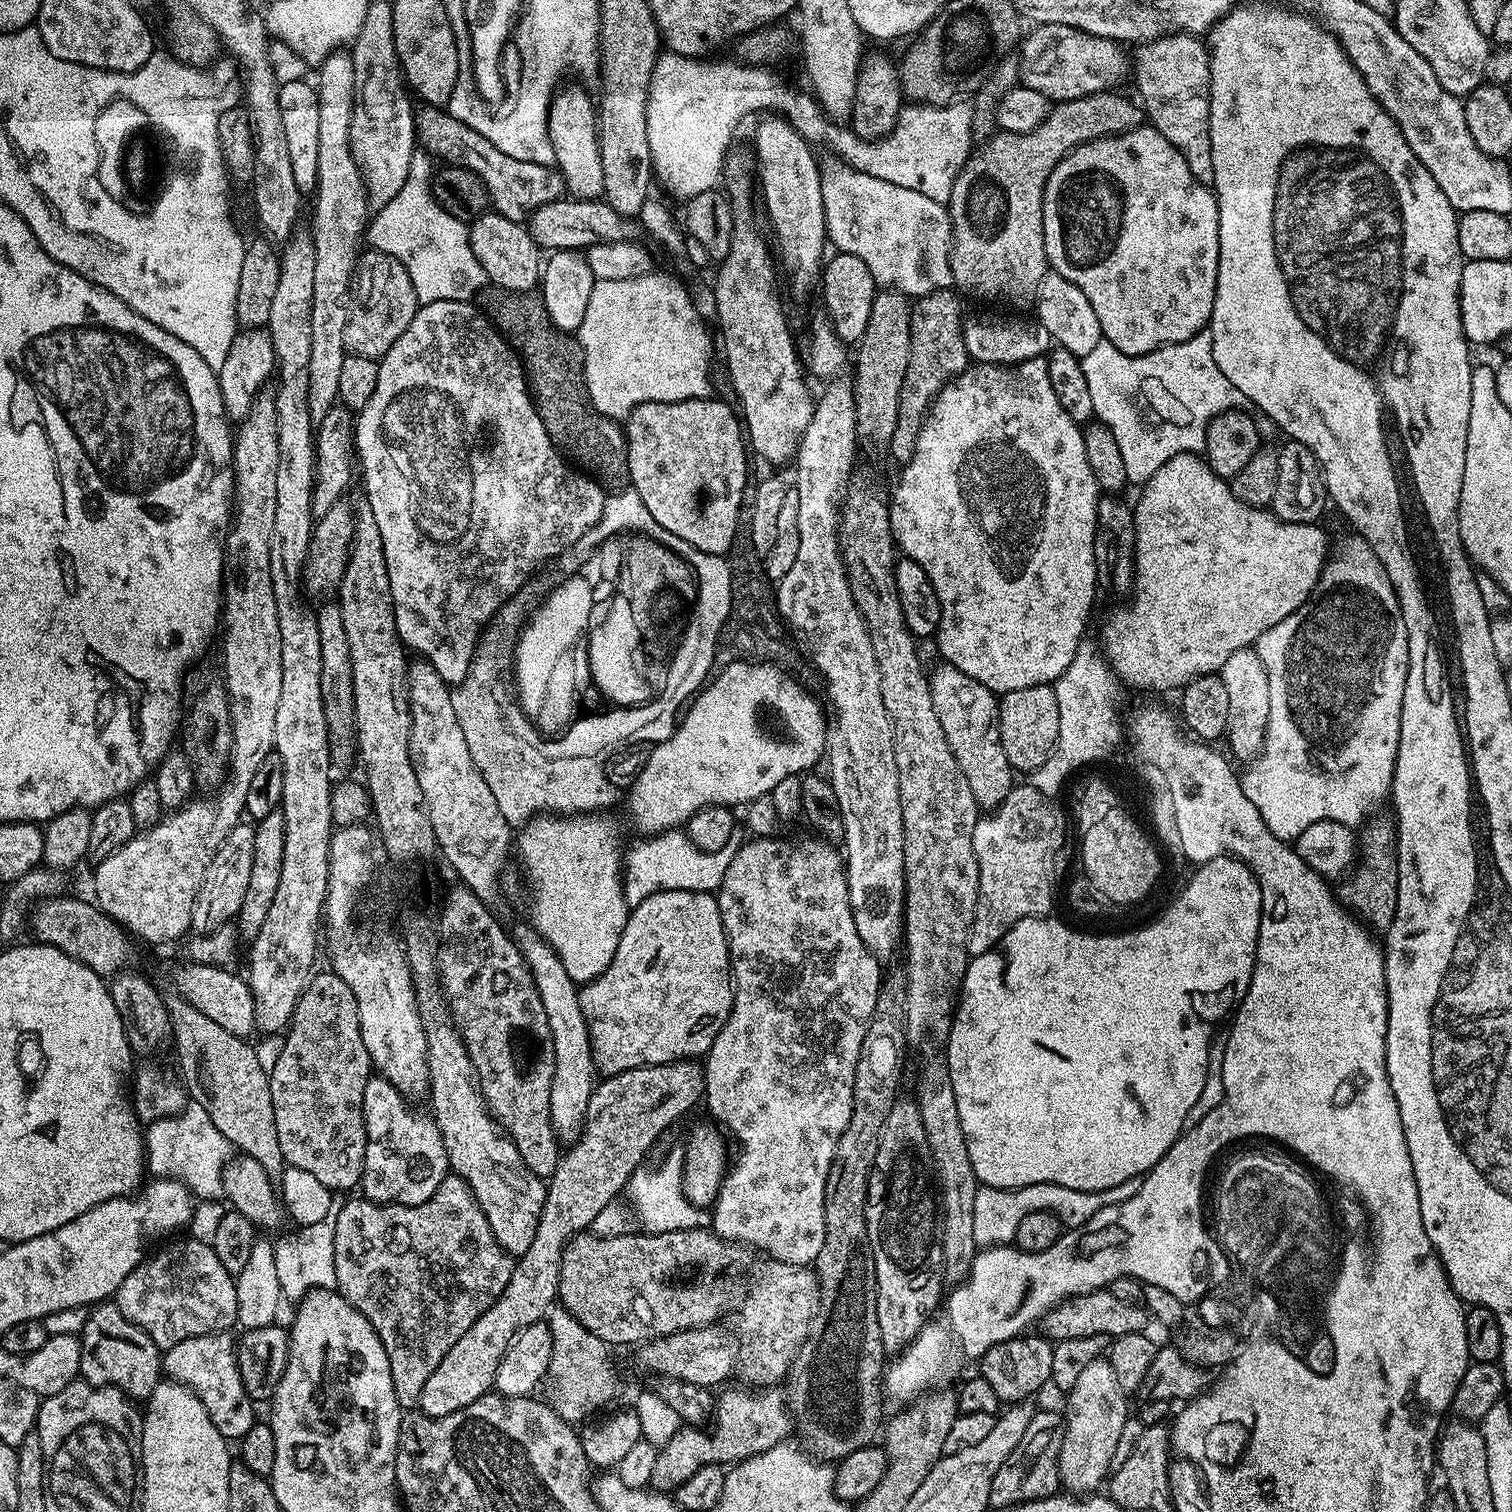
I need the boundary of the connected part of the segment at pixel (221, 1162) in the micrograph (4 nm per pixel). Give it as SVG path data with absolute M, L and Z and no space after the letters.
M193 1103L190 1108L177 1110L169 1118L153 1121L146 1130L146 1168L157 1177L172 1177L184 1181L189 1189L194 1190L197 1197L204 1200L221 1199L224 1196L224 1169L229 1163L230 1143L223 1136L221 1130L214 1126L203 1106Z

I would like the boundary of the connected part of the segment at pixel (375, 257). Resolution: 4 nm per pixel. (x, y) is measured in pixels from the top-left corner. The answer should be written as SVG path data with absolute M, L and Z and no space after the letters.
M375 250L365 251L358 261L358 275L354 281L354 303L350 322L346 322L345 349L351 355L379 361L381 356L387 355L394 342L402 338L416 314L417 307L414 282L410 282L406 266L402 266L398 258L390 258L390 254Z

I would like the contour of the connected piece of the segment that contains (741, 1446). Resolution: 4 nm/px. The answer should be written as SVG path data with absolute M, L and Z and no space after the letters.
M768 1386L755 1396L752 1392L724 1392L717 1395L714 1400L714 1411L716 1410L716 1425L712 1432L703 1432L700 1426L682 1426L656 1453L654 1462L654 1474L652 1475L651 1487L661 1493L669 1493L686 1483L698 1470L702 1470L711 1464L721 1466L735 1466L742 1460L748 1460L752 1456L758 1456L770 1450L776 1444L783 1444L788 1437L788 1408L784 1405L784 1396L776 1389L776 1386Z

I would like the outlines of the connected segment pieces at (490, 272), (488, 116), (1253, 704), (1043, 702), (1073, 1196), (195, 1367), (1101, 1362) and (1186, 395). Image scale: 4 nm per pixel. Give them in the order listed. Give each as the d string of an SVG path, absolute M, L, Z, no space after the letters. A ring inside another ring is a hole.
M495 210L485 211L471 221L469 236L472 249L482 262L489 281L497 288L511 292L531 293L542 280L542 249L532 237L531 231L521 221L506 218ZM524 227L524 228L523 228Z
M526 86L526 91L521 94L512 94L507 97L507 105L511 105L511 110L505 108L484 108L478 114L478 118L471 120L470 126L488 139L496 149L500 149L504 154L510 154L512 158L520 161L534 161L545 166L553 163L551 144L548 136L548 104L552 99L551 87L547 87L540 92L534 92L532 86Z
M1252 648L1238 650L1226 658L1218 675L1226 682L1226 691L1230 698L1230 714L1228 715L1227 751L1240 760L1255 761L1264 751L1264 741L1268 737L1268 719L1270 718L1270 682L1266 678L1266 670Z
M1034 684L1020 690L1010 690L999 697L1000 737L1006 758L1017 773L1030 774L1054 750L1058 742L1058 698L1052 684Z
M1139 1179L1127 1180L1110 1190L1101 1192L1083 1192L1070 1190L1066 1186L1057 1184L1035 1184L1021 1188L985 1188L980 1186L974 1197L974 1242L981 1249L991 1246L1008 1246L1015 1241L1018 1225L1026 1214L1046 1210L1056 1213L1069 1229L1083 1228L1084 1223L1098 1210L1111 1204L1120 1204L1130 1199L1138 1190Z
M219 1330L217 1332L207 1332L206 1334L202 1334L201 1336L195 1336L194 1338L186 1338L186 1342L178 1342L178 1346L174 1346L173 1348L167 1349L163 1353L162 1356L162 1368L165 1373L169 1377L172 1377L174 1380L178 1381L181 1384L187 1384L189 1388L192 1389L193 1392L196 1393L196 1397L206 1406L206 1410L210 1414L210 1418L214 1422L214 1426L218 1426L218 1434L222 1434L224 1439L229 1442L239 1442L245 1434L248 1433L258 1423L258 1416L256 1416L256 1412L254 1409L254 1401L246 1394L246 1386L242 1382L242 1374L240 1373L240 1363L237 1360L238 1353L238 1344L234 1339L232 1341L233 1333L228 1330Z
M1101 1358L1082 1369L1066 1400L1072 1409L1066 1412L1064 1442L1060 1451L1060 1482L1069 1493L1086 1494L1099 1489L1096 1487L1100 1483L1101 1487L1109 1475L1118 1438L1122 1438L1122 1426L1126 1426L1130 1418L1129 1397L1122 1386L1118 1386L1111 1361Z
M1207 330L1181 344L1166 344L1141 356L1126 354L1118 350L1118 346L1101 339L1100 344L1090 350L1090 354L1082 357L1082 363L1095 419L1114 432L1114 442L1118 442L1118 450L1122 450L1122 462L1126 462L1126 470L1133 481L1148 481L1160 469L1160 465L1172 456L1203 453L1212 420L1237 407L1236 387L1228 381L1226 374L1222 374L1222 370L1218 370L1218 362L1214 362L1212 334ZM1120 420L1132 429L1122 432Z

